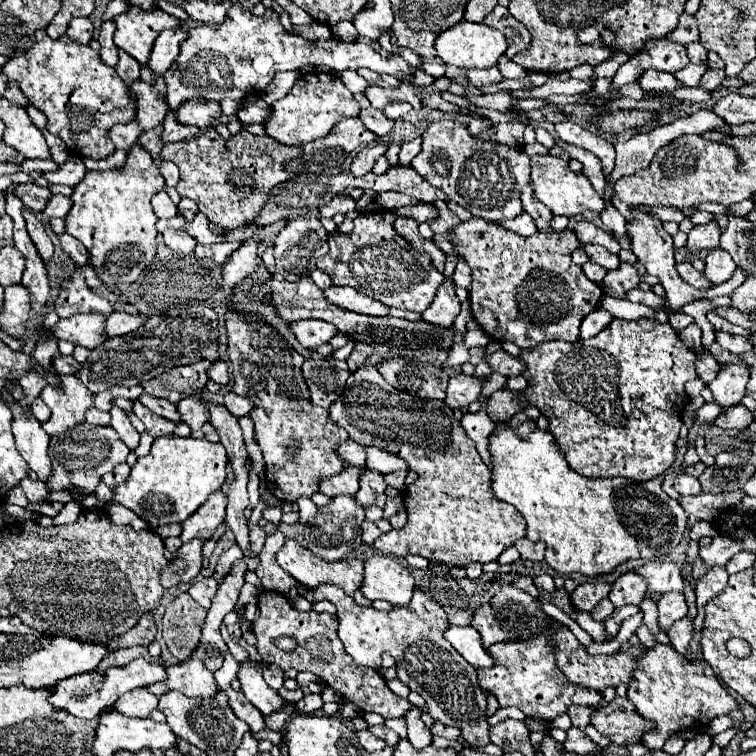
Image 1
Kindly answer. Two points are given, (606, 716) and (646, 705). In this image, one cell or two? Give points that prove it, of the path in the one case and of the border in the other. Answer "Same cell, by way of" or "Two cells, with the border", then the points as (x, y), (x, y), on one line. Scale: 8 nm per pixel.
Two cells, with the border (626, 696), (634, 705), (634, 710), (637, 710), (637, 713), (652, 725), (651, 730), (641, 736), (640, 742)

